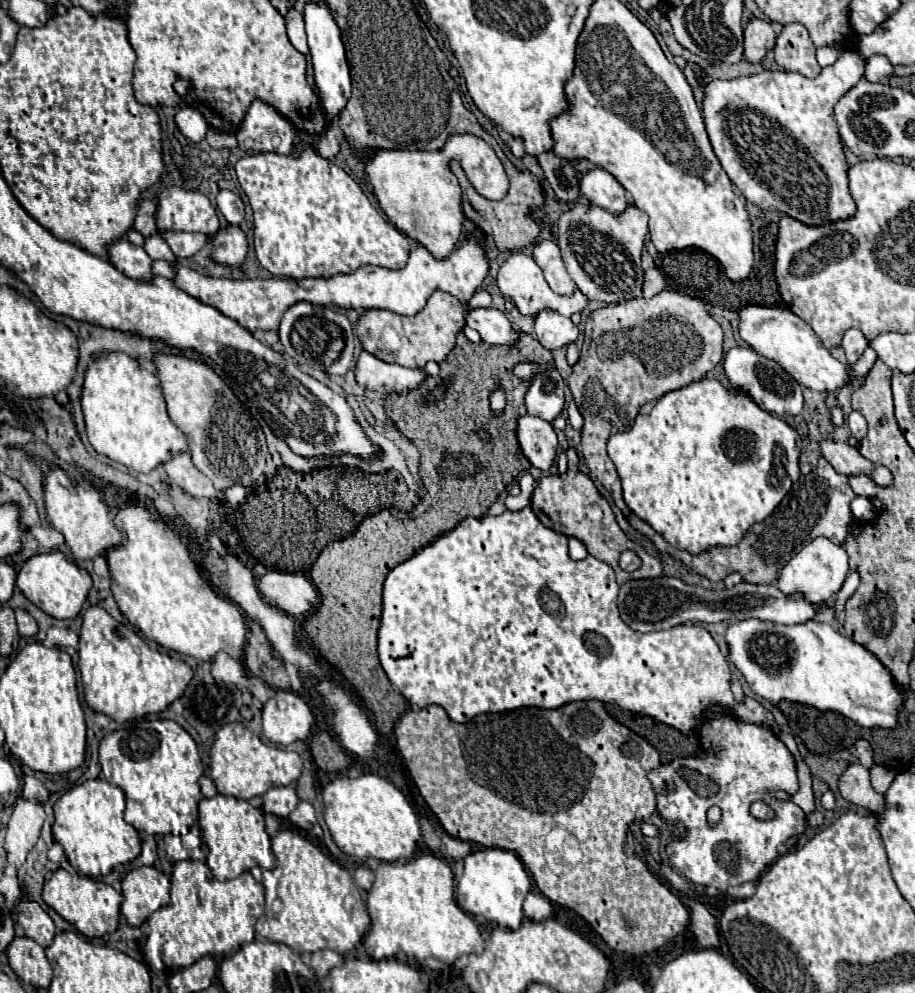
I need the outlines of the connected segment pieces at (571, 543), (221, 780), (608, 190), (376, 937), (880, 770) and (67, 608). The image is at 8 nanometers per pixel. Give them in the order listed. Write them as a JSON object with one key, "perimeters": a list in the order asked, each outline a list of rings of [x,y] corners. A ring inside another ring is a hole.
{"perimeters":[[[[570,537],[568,539],[568,547],[570,547],[570,557],[574,559],[574,561],[580,561],[580,559],[584,559],[588,553],[586,553],[586,547],[576,539],[576,537]]],[[[242,723],[224,725],[210,749],[210,777],[218,793],[238,799],[252,799],[264,795],[272,787],[286,787],[302,773],[302,759],[294,751],[264,745],[258,735],[250,733]]],[[[594,169],[582,175],[580,191],[590,199],[592,205],[598,205],[614,215],[624,213],[624,209],[632,205],[626,189],[604,169]]],[[[422,855],[400,865],[380,863],[366,903],[372,927],[364,937],[364,947],[372,959],[388,959],[401,952],[404,963],[420,970],[420,963],[423,965],[428,957],[453,965],[460,955],[484,951],[484,939],[474,919],[454,901],[450,865],[434,855]]],[[[876,765],[872,771],[870,771],[871,784],[874,790],[882,790],[882,794],[888,791],[888,787],[892,785],[892,771],[888,771],[886,767],[880,767]]],[[[50,551],[50,553],[34,555],[22,565],[16,577],[16,587],[32,605],[40,607],[46,615],[54,619],[72,619],[80,613],[88,597],[88,591],[92,587],[92,579],[86,569],[80,569],[62,551]]]]}

